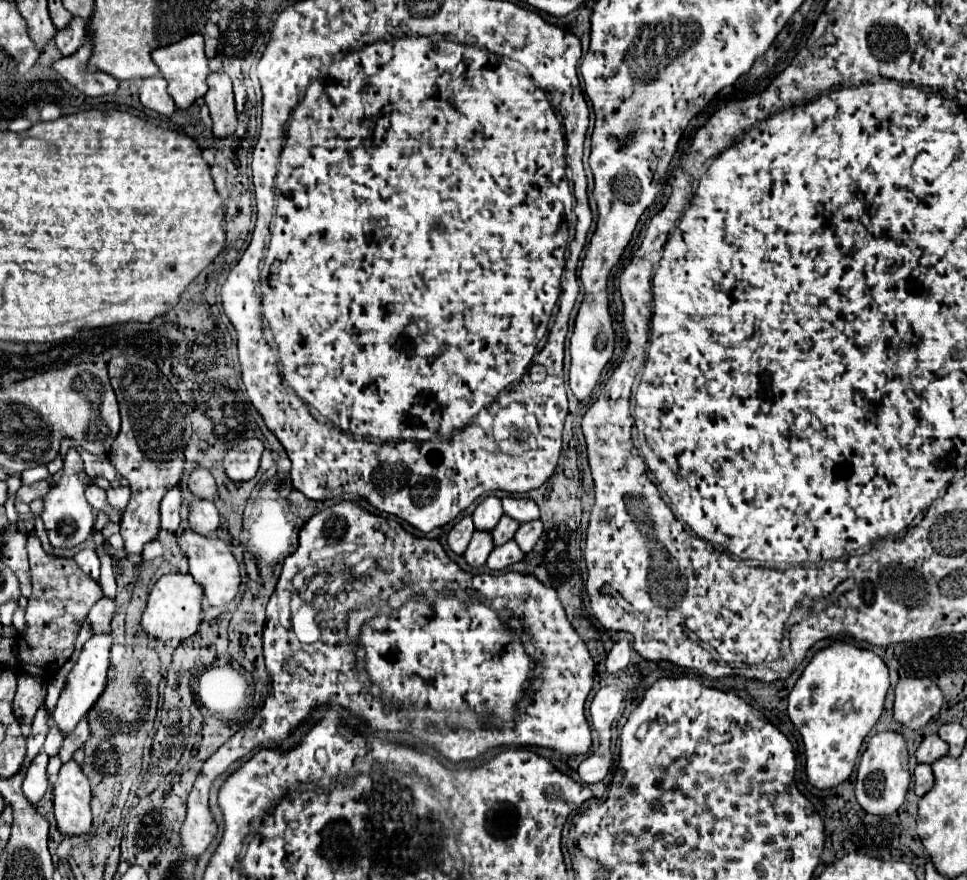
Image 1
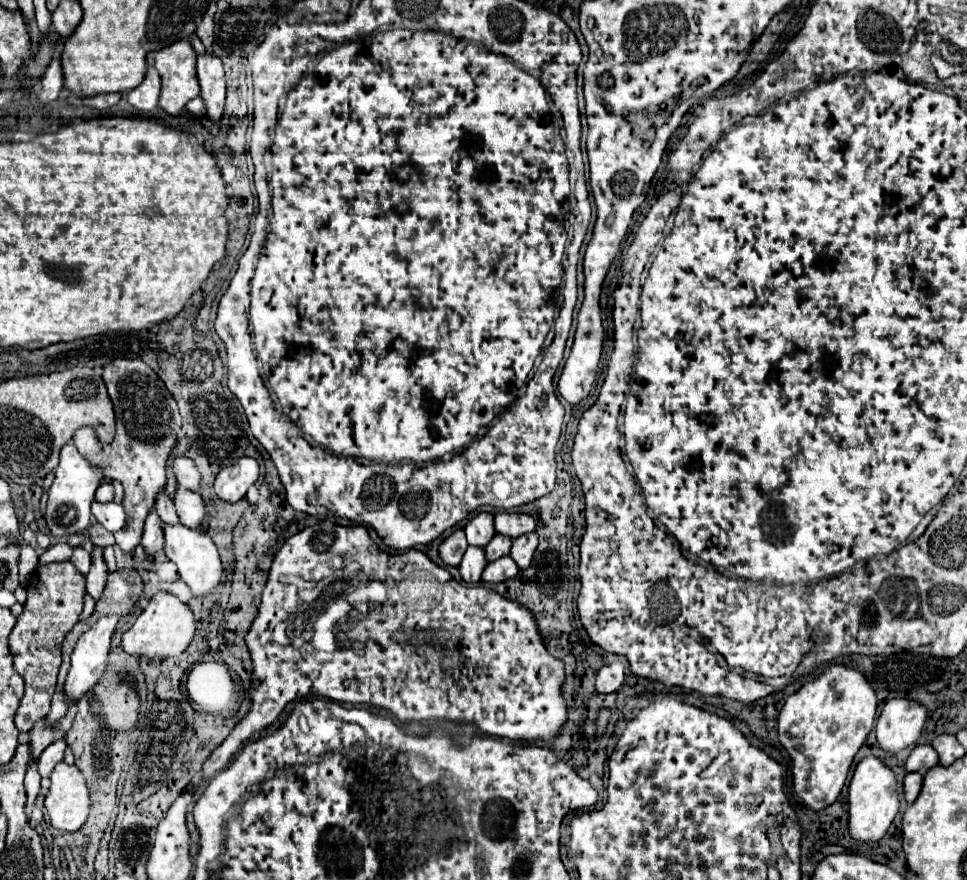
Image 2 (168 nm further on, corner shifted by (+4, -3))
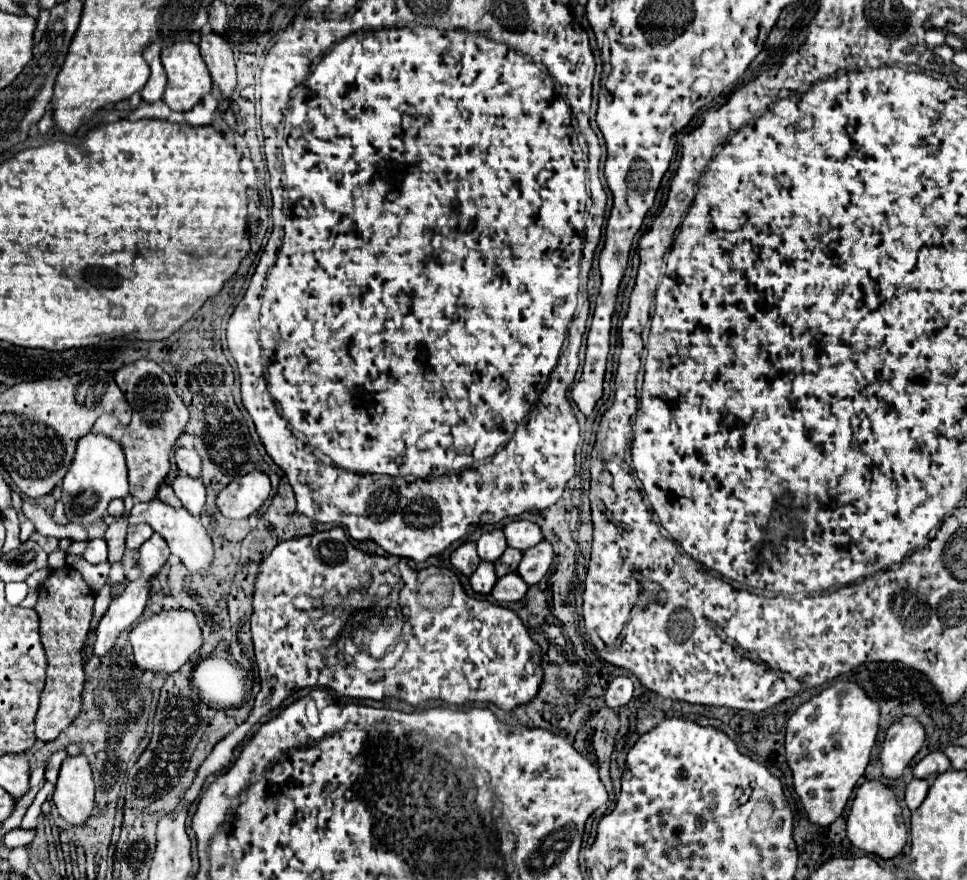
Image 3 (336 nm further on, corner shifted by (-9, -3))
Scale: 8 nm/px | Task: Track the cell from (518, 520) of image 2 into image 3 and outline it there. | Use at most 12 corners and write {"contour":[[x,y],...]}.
{"contour":[[529,520],[505,524],[507,544],[527,550],[543,540]]}

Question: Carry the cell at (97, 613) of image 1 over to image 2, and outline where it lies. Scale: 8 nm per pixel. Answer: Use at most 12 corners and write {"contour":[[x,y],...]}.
{"contour":[[94,546],[86,590],[100,598],[106,584],[104,548]]}

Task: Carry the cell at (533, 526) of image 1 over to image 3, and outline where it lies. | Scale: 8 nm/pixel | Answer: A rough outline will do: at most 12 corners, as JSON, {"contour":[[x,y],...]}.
{"contour":[[547,540],[523,552],[517,572],[529,586],[547,574],[553,546]]}

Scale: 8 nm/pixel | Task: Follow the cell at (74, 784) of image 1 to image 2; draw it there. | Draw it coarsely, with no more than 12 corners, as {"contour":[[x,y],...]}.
{"contour":[[60,762],[44,806],[50,824],[76,832],[90,798],[82,772]]}

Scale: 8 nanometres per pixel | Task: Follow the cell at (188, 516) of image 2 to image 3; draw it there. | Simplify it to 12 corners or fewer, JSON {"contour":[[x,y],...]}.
{"contour":[[177,476],[173,486],[177,498],[195,518],[205,506],[203,482]]}

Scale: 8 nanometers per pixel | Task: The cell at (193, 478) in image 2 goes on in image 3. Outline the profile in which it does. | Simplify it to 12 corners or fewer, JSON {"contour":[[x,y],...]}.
{"contour":[[177,448],[175,462],[187,476],[201,476],[195,450]]}

